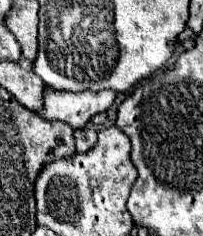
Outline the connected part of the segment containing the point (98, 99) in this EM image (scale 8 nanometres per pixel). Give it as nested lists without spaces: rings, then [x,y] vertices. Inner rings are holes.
[[[103,89],[97,93],[81,91],[81,93],[67,93],[67,91],[45,91],[45,107],[39,113],[45,119],[57,119],[69,123],[73,129],[81,129],[91,115],[107,111],[115,103],[115,93],[111,89]]]

